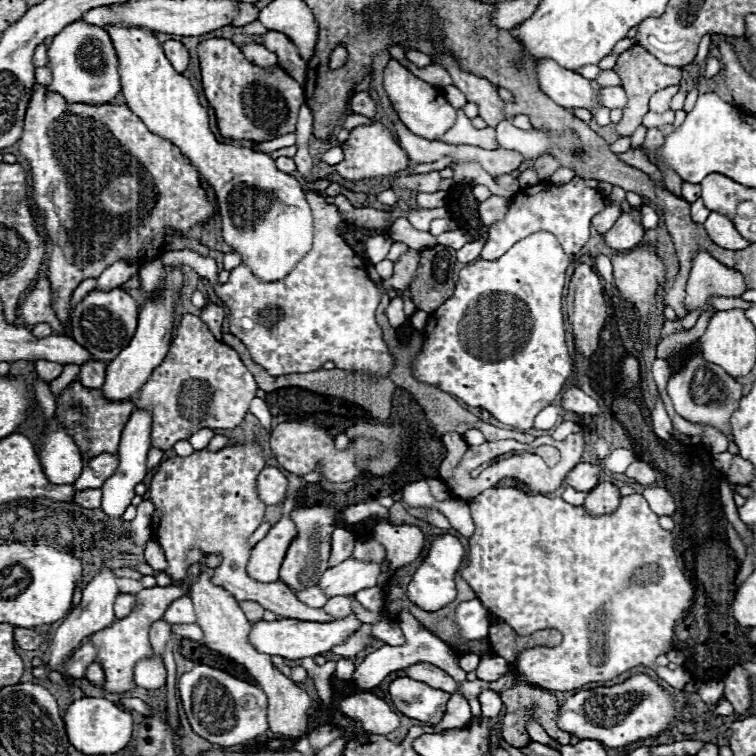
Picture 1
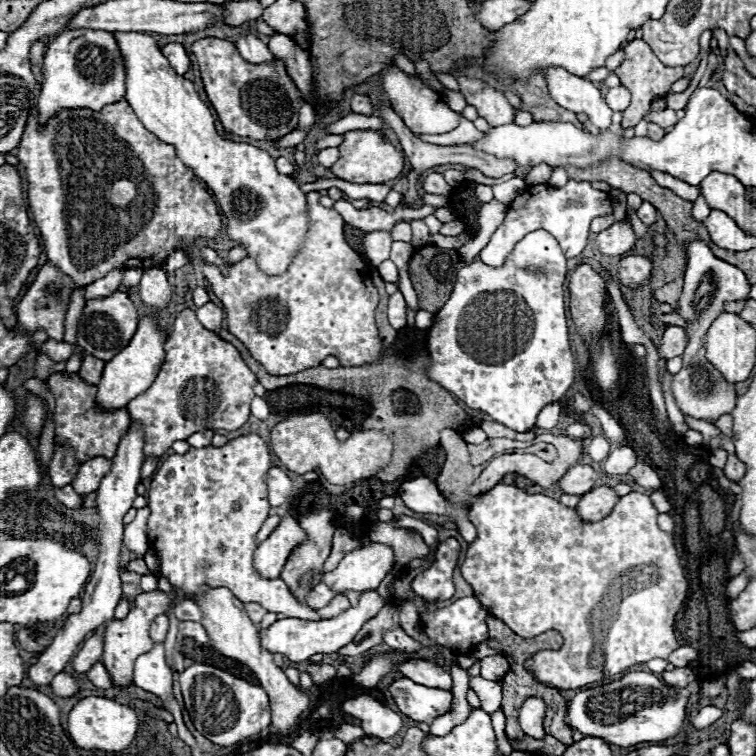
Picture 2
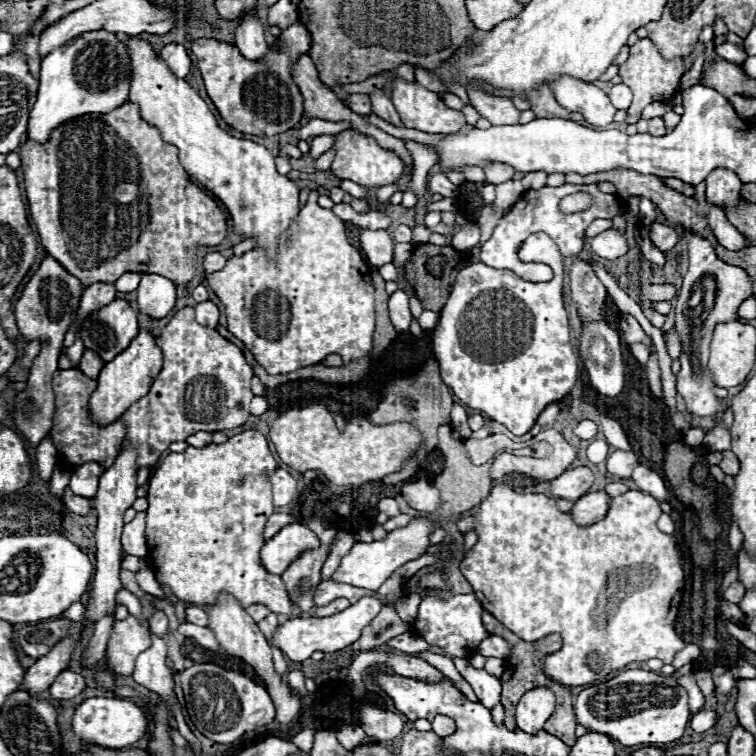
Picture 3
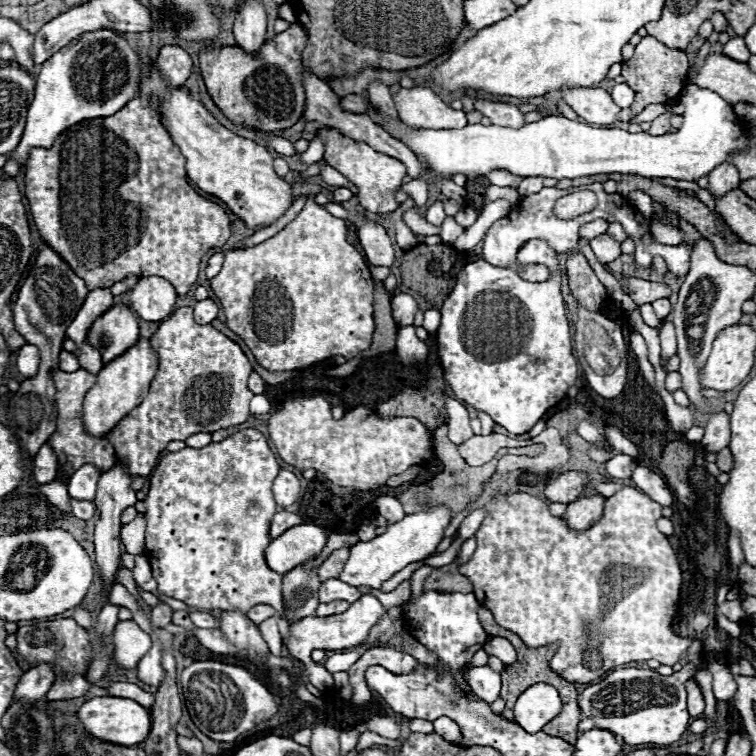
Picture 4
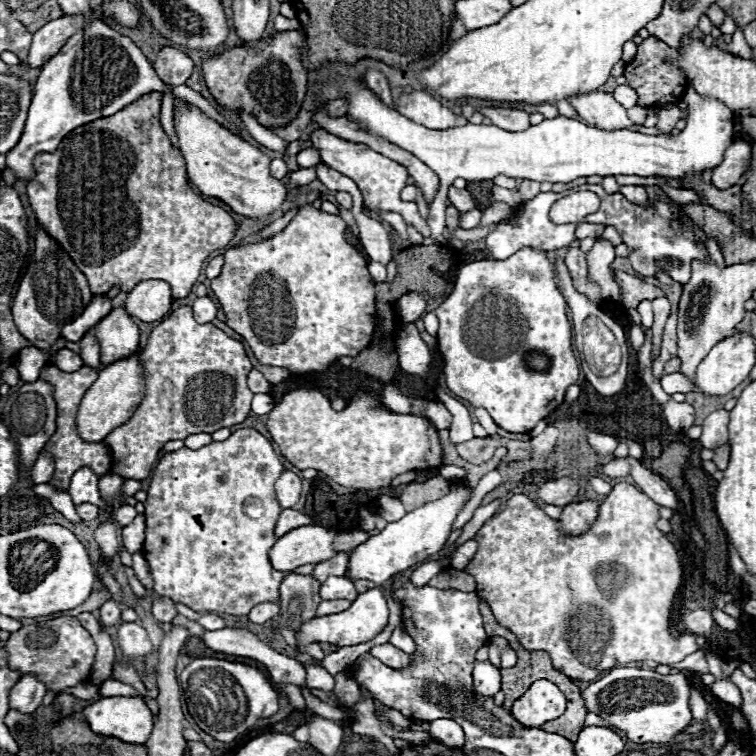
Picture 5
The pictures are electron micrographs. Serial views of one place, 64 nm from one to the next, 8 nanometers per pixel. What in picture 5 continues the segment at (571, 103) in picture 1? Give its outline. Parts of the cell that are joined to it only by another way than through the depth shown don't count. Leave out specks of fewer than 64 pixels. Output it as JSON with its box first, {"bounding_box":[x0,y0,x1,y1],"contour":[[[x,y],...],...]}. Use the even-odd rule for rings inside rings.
{"bounding_box":[570,92,632,130],"contour":[[[592,92],[584,96],[570,98],[570,104],[576,108],[576,112],[592,126],[598,126],[600,130],[624,130],[632,126],[628,120],[626,108],[620,106],[612,94],[606,92]]]}

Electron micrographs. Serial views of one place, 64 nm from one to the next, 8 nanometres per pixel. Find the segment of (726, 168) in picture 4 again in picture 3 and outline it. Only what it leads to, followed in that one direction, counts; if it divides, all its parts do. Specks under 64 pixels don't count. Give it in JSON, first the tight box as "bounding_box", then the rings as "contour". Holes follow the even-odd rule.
{"bounding_box":[706,168,740,206],"contour":[[[716,168],[706,178],[706,200],[716,206],[732,206],[740,196],[740,178],[728,168]]]}

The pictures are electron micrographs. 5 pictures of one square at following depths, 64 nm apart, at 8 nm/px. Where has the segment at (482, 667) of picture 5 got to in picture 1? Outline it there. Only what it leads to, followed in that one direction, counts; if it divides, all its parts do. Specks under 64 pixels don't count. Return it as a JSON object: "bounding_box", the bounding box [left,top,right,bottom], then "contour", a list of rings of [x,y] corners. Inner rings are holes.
{"bounding_box":[478,688,502,718],"contour":[[[486,688],[486,690],[480,692],[478,698],[480,698],[480,704],[482,704],[482,716],[486,716],[486,718],[500,716],[502,700],[500,700],[500,694],[498,692],[492,692],[490,688]]]}

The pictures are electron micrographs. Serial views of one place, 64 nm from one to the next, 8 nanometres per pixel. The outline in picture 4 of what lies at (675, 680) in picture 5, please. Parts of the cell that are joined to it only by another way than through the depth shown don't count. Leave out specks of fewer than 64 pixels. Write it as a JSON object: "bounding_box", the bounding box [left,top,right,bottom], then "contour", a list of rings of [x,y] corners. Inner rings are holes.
{"bounding_box":[578,664,696,744],"contour":[[[686,664],[672,676],[662,676],[656,670],[644,668],[618,668],[602,682],[588,686],[578,696],[578,704],[584,718],[594,718],[596,728],[622,736],[626,744],[672,744],[680,740],[690,724],[684,684],[694,674],[696,668],[692,664]]]}

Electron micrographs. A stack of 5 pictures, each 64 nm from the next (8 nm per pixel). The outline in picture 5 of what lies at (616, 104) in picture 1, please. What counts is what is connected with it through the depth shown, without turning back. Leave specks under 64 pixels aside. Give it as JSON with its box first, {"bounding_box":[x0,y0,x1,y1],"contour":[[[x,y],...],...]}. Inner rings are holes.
{"bounding_box":[614,86,638,108],"contour":[[[618,86],[618,88],[614,90],[614,98],[616,98],[624,108],[632,108],[632,106],[636,106],[638,94],[636,94],[636,90],[630,88],[630,86]]]}

